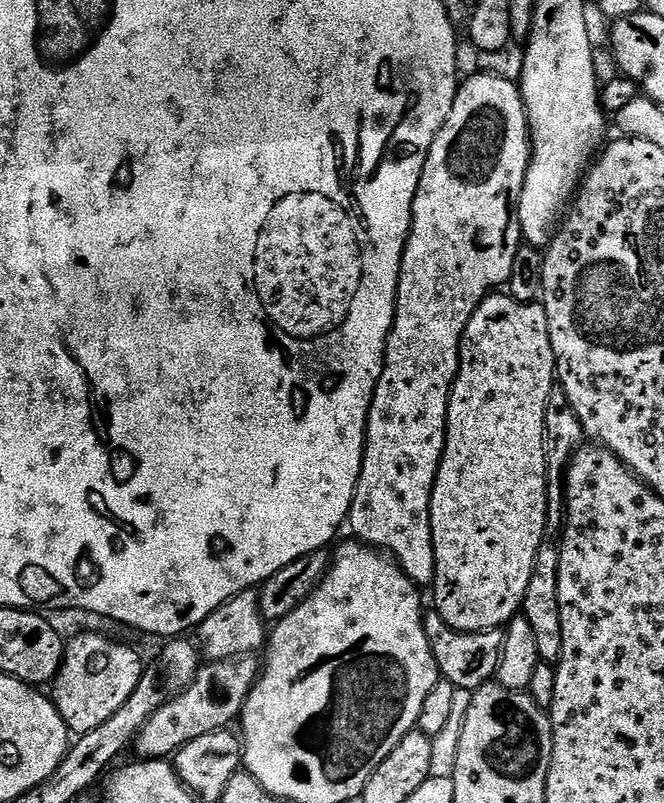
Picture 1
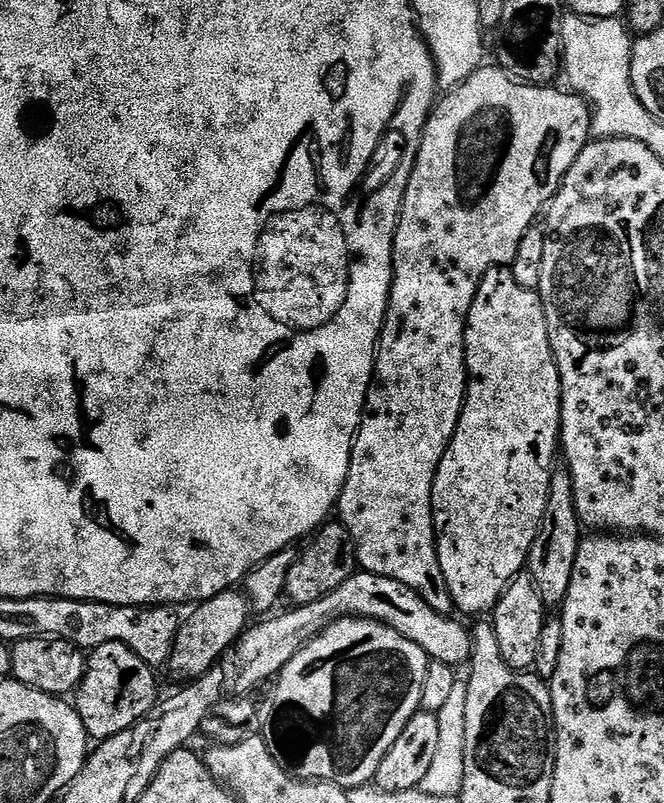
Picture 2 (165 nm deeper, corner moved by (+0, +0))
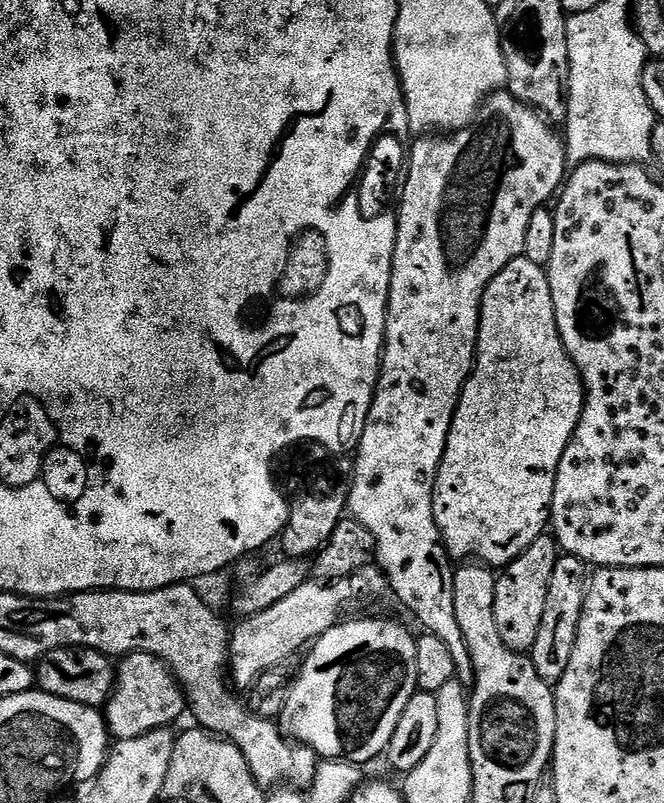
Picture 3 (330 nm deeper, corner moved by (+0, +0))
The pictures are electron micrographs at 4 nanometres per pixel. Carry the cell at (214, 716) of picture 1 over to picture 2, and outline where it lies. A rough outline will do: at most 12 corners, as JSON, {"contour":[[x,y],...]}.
{"contour":[[357,570],[325,597],[245,628],[241,689],[275,681],[323,628],[376,620],[429,660],[472,659],[469,625]]}

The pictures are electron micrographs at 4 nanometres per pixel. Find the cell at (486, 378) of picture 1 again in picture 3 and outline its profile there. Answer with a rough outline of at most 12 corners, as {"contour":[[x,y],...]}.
{"contour":[[545,265],[486,286],[434,522],[502,570],[550,524],[584,383]]}

